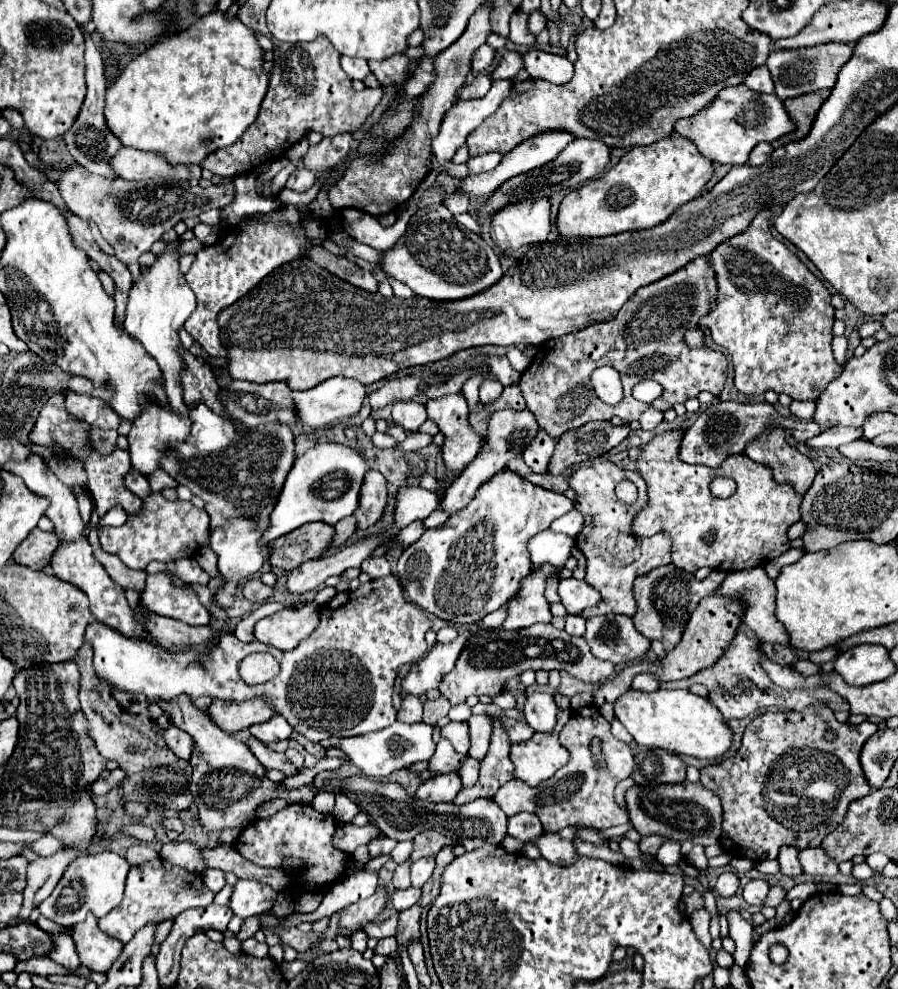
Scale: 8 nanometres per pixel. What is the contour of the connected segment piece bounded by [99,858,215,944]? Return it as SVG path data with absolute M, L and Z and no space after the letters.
M153 860L143 866L133 866L127 876L127 886L125 886L125 896L123 902L113 908L109 914L99 918L99 928L117 938L119 942L127 944L133 934L143 928L149 922L163 922L167 918L175 918L187 908L197 908L197 906L207 906L211 904L215 894L203 884L201 876L191 874L189 870L183 870L179 866L171 866L169 862Z

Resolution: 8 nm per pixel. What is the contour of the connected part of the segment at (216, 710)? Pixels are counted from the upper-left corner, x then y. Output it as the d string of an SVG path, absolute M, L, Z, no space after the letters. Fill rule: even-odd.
M251 698L247 702L225 702L225 700L215 700L207 712L211 714L211 720L229 734L241 732L253 724L265 722L273 718L275 710L271 710L271 704L267 698Z

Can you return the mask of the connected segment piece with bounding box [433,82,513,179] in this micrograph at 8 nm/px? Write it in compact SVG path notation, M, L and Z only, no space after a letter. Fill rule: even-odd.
M495 82L495 84L491 86L491 90L487 92L487 96L477 98L477 100L467 100L467 102L457 100L455 106L451 106L451 110L445 114L445 118L443 118L443 126L441 126L441 130L439 130L439 134L437 134L435 142L433 142L433 152L435 152L437 162L443 166L443 170L447 170L447 173L452 177L465 179L469 176L467 165L454 165L451 164L449 160L451 160L453 154L465 144L467 136L469 136L469 134L471 134L471 132L473 132L473 130L475 130L487 116L491 116L491 114L501 106L501 102L509 96L511 86L513 86L513 82Z

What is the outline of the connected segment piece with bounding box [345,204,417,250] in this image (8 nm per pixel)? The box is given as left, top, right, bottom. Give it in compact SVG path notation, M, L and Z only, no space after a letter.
M409 204L405 214L401 218L397 218L397 222L391 228L383 228L375 216L365 214L359 222L345 224L345 232L357 242L369 244L369 246L379 248L379 250L389 250L405 234L407 222L415 212L417 212L417 208L413 204Z

